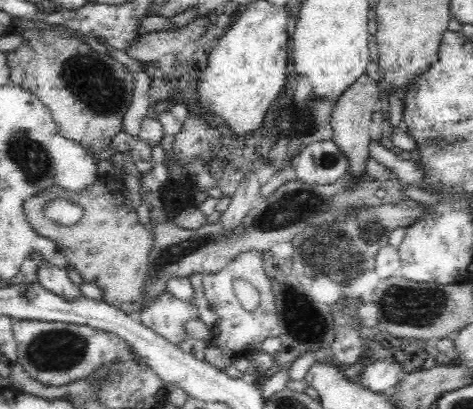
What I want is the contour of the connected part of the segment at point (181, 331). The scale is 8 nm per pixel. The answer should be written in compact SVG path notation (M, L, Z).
M167 291L155 304L152 304L147 310L144 310L144 313L140 314L139 321L166 341L179 346L189 339L186 324L194 318L200 319L200 312L195 302L193 300L180 300Z

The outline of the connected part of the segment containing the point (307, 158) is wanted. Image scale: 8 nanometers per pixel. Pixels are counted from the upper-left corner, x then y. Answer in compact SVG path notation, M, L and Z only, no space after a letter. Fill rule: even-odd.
M333 140L312 143L295 158L296 178L308 184L334 184L346 170L346 154Z

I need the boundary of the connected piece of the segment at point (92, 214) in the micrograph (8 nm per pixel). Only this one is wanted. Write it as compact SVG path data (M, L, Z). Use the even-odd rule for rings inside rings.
M106 180L88 186L82 192L61 190L58 186L38 191L24 201L23 209L26 222L42 238L56 243L66 257L68 266L76 269L86 283L102 289L105 302L128 315L142 308L142 286L148 270L148 255L153 245L154 236L146 226L138 224L136 214L130 214L124 206L118 190L106 190ZM50 199L70 199L82 205L83 217L70 226L56 224L44 215L43 208ZM138 305L138 308L137 308Z

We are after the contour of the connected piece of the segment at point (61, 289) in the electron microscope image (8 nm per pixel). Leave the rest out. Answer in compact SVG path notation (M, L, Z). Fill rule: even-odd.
M47 261L39 270L39 284L64 301L76 303L85 298L81 286L69 278L68 268L60 269Z

